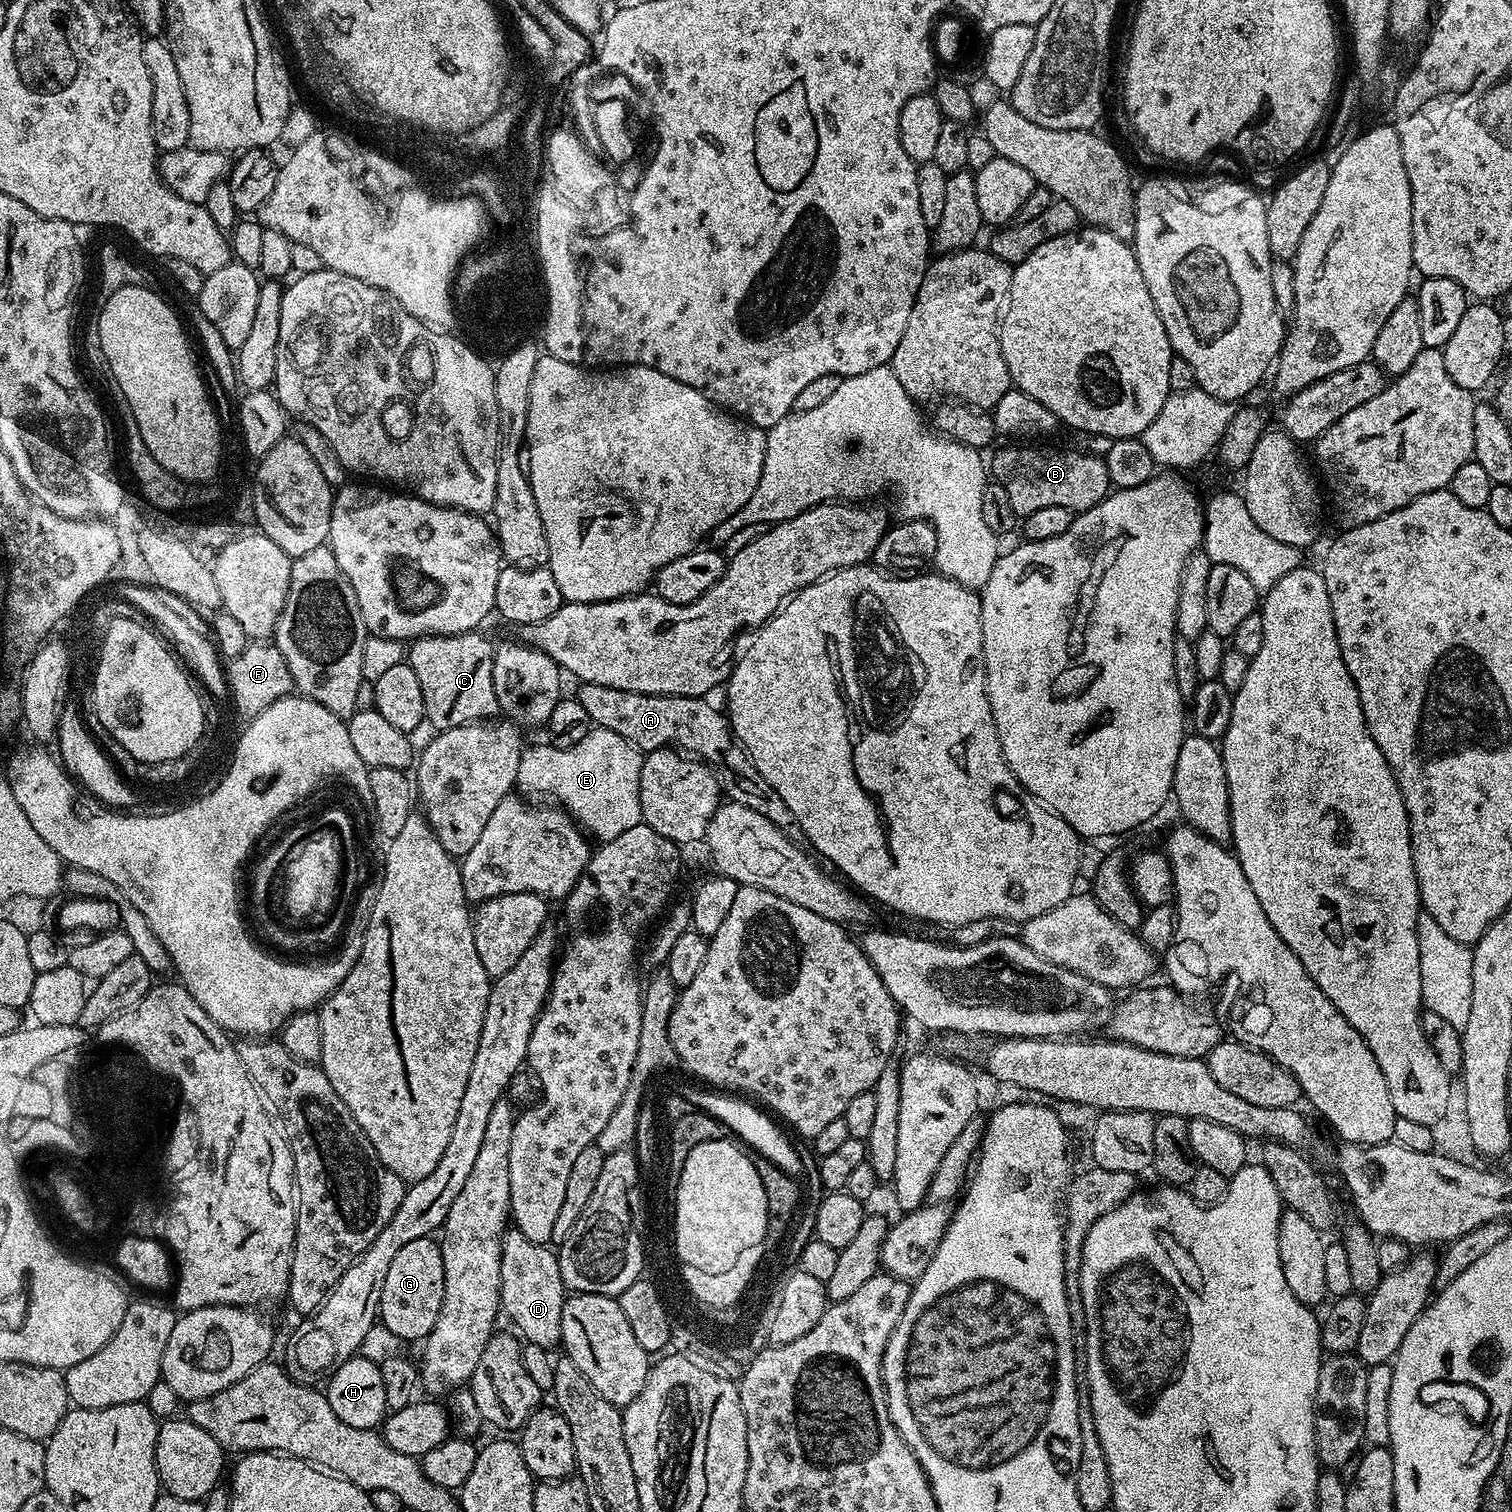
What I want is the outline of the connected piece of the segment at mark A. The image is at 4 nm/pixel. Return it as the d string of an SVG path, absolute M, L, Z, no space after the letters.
M581 683L579 687L574 692L574 699L580 703L582 710L586 710L586 714L590 714L593 725L614 730L614 734L626 738L626 742L644 754L671 746L703 760L715 772L723 795L731 803L758 810L762 818L770 818L770 822L774 822L774 826L781 828L790 839L801 839L800 825L796 823L790 806L782 802L782 794L778 794L778 790L774 790L774 786L770 786L770 782L758 774L748 751L734 739L727 715L721 709L719 712L714 705L707 704L707 699L698 696L638 694L597 684Z

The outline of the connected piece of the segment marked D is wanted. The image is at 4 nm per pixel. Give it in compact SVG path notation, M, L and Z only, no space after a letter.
M514 1226L509 1227L500 1241L500 1306L503 1315L512 1319L513 1326L517 1328L515 1331L527 1343L555 1349L554 1346L560 1344L562 1306L566 1299L557 1253L548 1244L530 1242L530 1238Z

